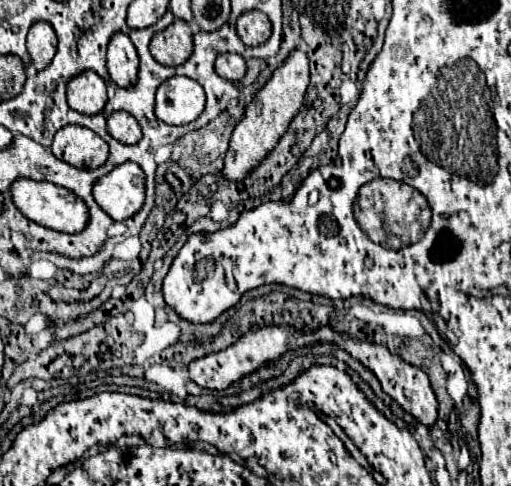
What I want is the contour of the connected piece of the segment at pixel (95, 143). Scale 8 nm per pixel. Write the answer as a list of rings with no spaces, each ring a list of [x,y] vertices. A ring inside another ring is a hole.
[[[65,125],[55,133],[51,151],[57,159],[77,167],[77,169],[95,169],[107,161],[109,147],[107,143],[81,125]]]

